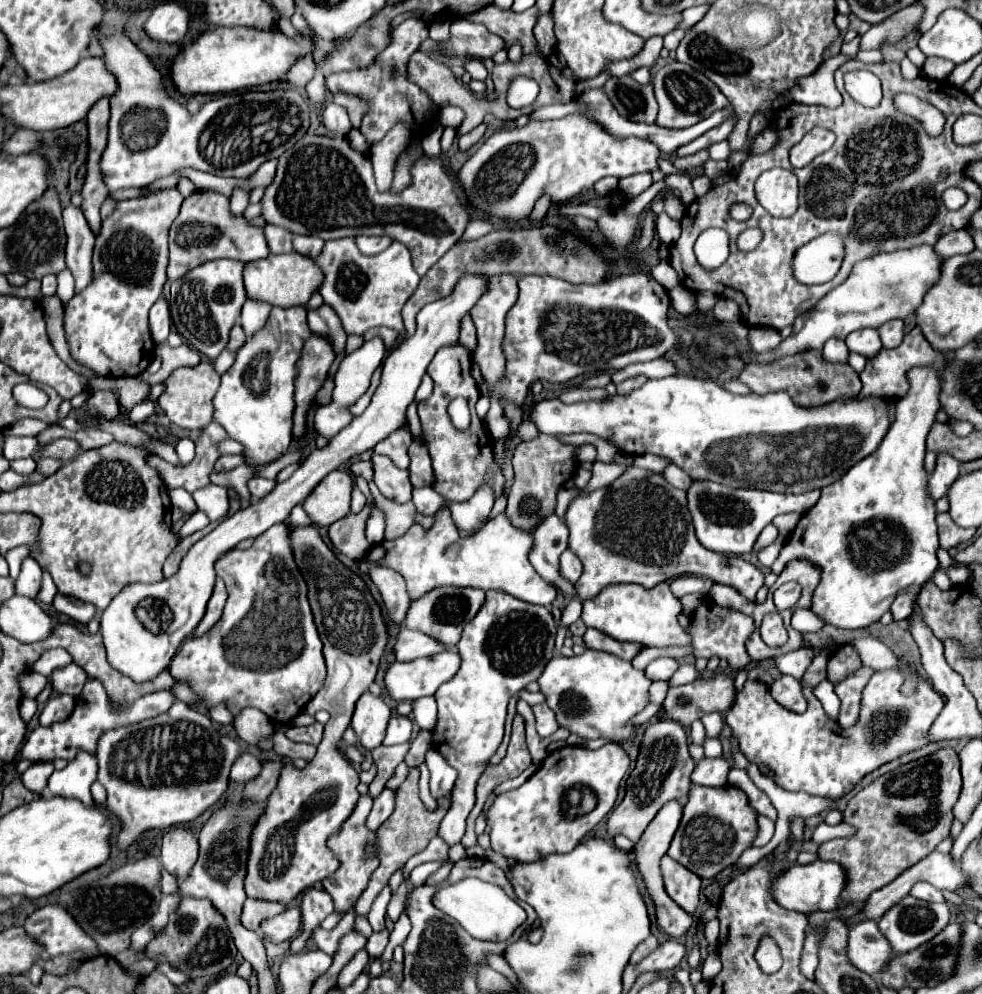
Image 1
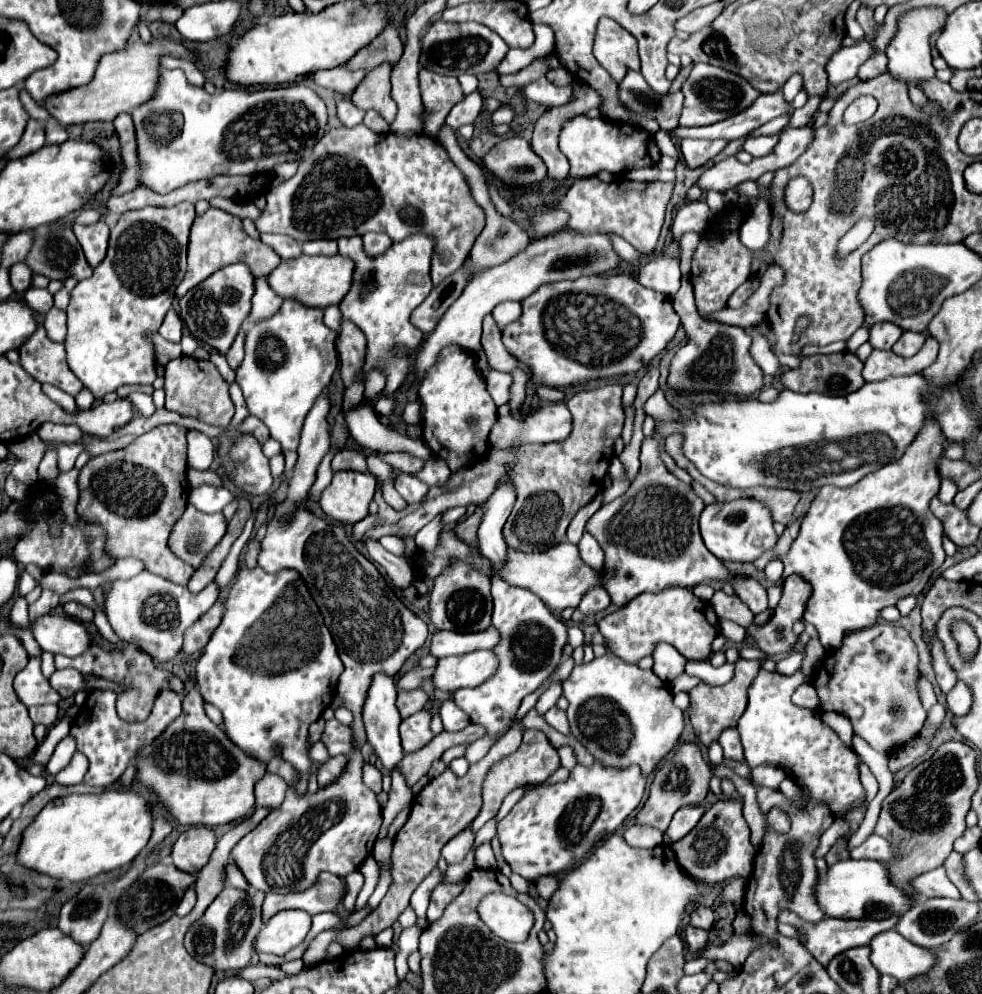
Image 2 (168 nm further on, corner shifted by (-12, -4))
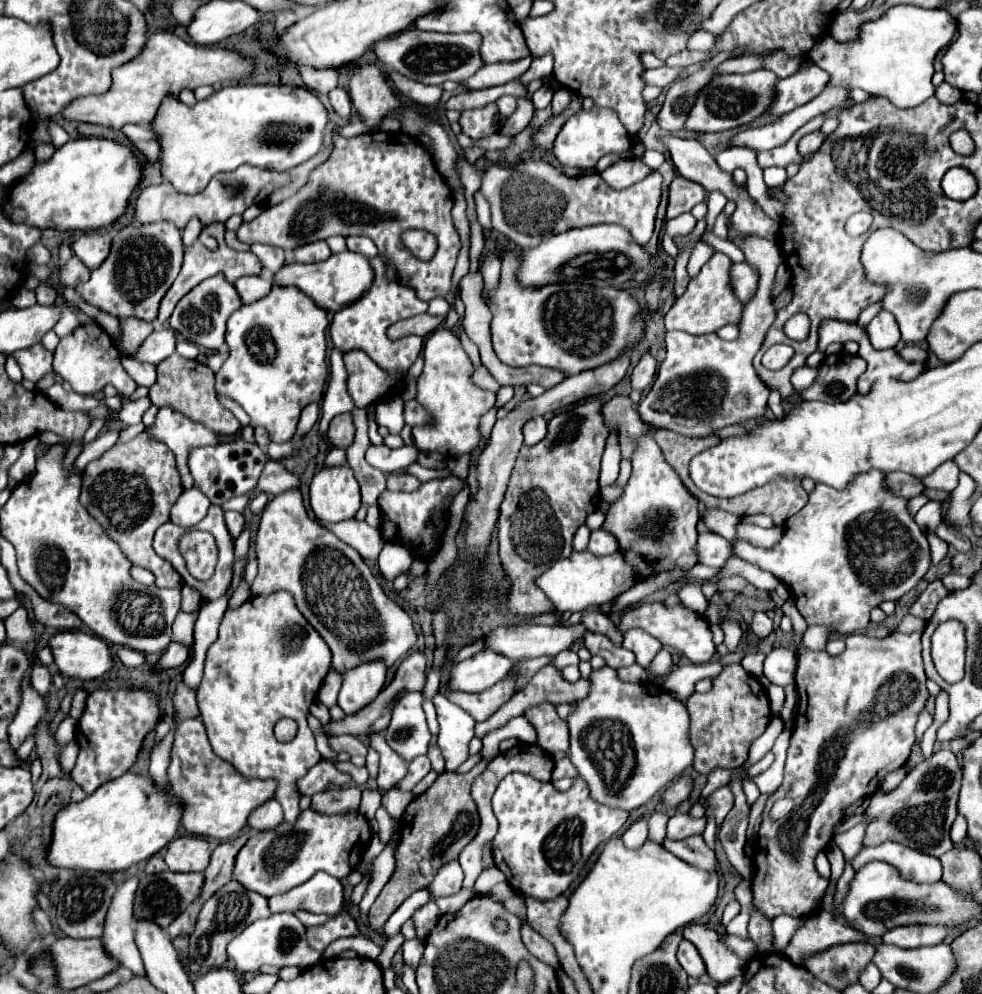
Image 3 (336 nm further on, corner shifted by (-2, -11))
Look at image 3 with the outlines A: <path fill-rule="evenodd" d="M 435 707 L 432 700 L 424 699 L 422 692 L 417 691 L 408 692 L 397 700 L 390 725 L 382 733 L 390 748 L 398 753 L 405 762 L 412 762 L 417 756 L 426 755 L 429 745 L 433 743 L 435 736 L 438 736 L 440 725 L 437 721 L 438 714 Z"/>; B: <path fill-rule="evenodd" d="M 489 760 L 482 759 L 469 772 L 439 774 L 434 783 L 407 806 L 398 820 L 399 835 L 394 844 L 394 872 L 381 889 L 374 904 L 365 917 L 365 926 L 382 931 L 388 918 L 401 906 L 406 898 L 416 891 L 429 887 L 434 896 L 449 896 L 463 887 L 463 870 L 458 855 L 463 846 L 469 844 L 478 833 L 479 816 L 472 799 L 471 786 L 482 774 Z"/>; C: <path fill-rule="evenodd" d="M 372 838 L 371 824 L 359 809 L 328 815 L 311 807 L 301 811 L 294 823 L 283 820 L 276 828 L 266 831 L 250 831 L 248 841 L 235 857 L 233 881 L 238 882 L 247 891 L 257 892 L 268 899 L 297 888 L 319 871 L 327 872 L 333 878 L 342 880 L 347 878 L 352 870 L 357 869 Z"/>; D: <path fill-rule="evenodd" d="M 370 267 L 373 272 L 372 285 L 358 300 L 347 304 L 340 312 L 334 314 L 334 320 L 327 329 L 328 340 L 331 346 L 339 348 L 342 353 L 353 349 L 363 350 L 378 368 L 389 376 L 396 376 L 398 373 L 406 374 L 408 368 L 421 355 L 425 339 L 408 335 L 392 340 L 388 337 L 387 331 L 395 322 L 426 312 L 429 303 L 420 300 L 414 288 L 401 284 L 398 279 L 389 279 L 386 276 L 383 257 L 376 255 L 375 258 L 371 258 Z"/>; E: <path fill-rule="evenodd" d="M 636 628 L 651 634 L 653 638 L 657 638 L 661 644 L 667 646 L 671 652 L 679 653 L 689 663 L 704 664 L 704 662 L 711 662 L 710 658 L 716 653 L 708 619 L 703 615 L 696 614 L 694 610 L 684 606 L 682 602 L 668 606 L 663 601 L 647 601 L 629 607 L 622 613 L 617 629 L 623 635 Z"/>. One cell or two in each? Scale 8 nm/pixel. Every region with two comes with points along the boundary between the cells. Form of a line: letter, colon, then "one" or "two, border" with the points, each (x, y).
A: two, border (425, 699), (421, 703), (421, 709), (424, 712), (427, 728), (434, 737)
B: two, border (456, 859), (453, 858), (445, 861), (434, 874), (428, 884), (429, 886)
C: one
D: one
E: one

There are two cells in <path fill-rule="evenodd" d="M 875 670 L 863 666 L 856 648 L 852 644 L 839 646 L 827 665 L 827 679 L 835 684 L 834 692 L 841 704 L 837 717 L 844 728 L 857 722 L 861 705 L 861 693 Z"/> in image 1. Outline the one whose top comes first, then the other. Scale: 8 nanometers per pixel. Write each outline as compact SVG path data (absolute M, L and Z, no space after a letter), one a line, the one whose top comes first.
M852 644L839 646L836 653L832 655L827 665L827 679L832 684L848 677L849 674L856 672L863 666L862 660L856 648Z
M862 666L861 669L849 674L842 681L835 684L834 692L839 697L841 704L837 717L838 723L844 728L851 728L857 722L861 705L861 693L866 682L870 680L875 670L871 667Z

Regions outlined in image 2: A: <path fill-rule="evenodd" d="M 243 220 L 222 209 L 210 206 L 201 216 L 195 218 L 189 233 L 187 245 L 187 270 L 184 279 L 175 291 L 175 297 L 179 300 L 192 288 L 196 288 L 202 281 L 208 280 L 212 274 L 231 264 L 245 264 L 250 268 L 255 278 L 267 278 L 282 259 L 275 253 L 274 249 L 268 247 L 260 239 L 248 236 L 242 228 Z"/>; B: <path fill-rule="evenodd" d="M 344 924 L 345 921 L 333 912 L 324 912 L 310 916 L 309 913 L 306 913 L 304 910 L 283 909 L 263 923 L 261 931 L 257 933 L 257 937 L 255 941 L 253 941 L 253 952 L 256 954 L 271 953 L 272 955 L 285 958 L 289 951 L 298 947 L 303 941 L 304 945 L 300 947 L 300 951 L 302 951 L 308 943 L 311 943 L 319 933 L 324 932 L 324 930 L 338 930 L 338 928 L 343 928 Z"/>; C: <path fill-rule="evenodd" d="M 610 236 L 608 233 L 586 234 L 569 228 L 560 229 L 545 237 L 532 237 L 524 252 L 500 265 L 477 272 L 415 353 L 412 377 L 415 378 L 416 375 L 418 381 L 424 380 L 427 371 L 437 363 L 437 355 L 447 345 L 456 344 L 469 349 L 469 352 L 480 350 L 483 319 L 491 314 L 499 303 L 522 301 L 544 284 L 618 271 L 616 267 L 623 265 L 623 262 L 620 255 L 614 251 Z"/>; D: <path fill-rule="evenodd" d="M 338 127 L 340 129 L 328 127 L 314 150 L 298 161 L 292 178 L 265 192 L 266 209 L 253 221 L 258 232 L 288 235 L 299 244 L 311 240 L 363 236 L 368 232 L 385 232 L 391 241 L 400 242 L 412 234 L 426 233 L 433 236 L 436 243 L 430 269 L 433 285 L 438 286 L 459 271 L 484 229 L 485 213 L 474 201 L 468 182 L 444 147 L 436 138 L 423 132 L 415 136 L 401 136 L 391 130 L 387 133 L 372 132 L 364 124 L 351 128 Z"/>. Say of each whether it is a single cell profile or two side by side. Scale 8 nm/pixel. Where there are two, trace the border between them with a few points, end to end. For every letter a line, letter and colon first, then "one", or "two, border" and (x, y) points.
A: one
B: two, border (311, 916), (310, 927), (304, 941)
C: one
D: one

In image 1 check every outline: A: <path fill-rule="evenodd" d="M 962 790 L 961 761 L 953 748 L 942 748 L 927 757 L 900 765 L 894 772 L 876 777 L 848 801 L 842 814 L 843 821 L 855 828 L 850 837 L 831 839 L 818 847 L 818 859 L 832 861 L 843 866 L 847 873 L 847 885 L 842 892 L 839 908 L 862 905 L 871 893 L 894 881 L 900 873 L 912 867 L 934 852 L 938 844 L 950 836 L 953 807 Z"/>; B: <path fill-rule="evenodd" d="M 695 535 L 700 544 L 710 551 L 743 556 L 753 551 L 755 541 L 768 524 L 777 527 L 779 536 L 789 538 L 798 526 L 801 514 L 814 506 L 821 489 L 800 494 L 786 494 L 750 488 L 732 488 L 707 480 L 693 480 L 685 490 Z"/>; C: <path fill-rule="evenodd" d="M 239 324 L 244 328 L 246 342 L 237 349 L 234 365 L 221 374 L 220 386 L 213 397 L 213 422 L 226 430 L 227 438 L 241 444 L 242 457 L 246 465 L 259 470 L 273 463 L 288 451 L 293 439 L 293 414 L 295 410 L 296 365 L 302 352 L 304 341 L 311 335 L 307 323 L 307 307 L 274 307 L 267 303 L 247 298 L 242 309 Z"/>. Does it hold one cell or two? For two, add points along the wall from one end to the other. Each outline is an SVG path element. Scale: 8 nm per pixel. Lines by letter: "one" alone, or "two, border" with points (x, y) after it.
A: one
B: two, border (800, 514), (797, 512), (781, 513), (772, 523)
C: two, border (272, 308), (268, 313), (264, 326), (247, 337)

